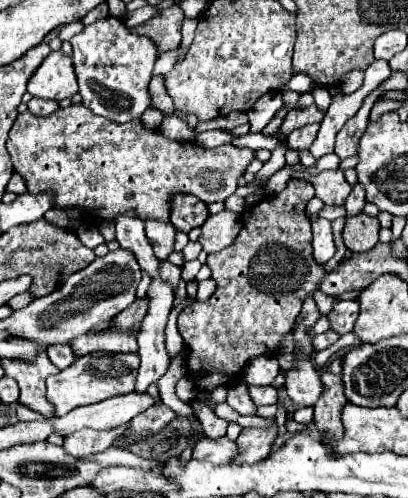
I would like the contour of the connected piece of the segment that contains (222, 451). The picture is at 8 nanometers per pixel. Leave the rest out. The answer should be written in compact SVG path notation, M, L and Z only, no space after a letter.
M203 437L195 451L193 457L209 461L213 465L223 465L223 463L231 463L235 457L239 455L239 447L235 441L231 441L229 437L219 437L219 439L209 439Z

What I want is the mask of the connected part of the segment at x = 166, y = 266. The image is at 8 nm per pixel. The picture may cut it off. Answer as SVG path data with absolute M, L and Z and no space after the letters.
M161 261L161 277L165 277L165 281L169 281L173 287L177 285L179 275L181 275L181 269L179 267L171 265L169 261Z

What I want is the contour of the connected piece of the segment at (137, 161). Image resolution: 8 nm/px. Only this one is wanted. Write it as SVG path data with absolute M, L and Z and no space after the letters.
M69 105L47 117L35 117L25 111L19 113L7 139L7 151L13 161L13 169L25 179L29 193L53 191L57 209L79 209L83 215L97 217L101 221L115 221L127 211L135 211L141 221L155 219L169 223L169 203L177 193L197 195L207 205L213 201L225 201L237 189L237 179L245 167L253 161L251 149L237 149L233 145L221 145L215 149L203 149L189 141L171 141L159 131L149 131L141 121L113 123L109 119L89 113L85 105Z

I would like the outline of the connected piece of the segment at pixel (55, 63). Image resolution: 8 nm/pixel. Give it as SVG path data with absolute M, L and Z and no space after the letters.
M51 51L27 83L27 91L41 99L67 99L77 93L73 61L63 51Z

